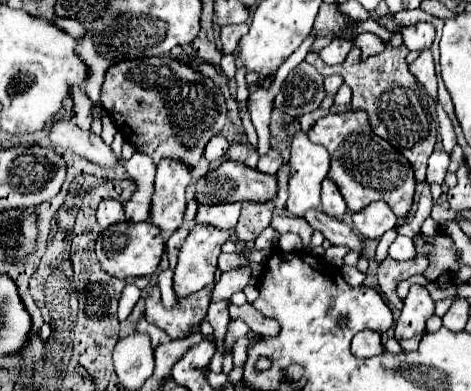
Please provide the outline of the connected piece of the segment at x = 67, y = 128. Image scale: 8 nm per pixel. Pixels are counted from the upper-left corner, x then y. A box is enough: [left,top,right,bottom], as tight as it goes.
[49,121,119,167]

